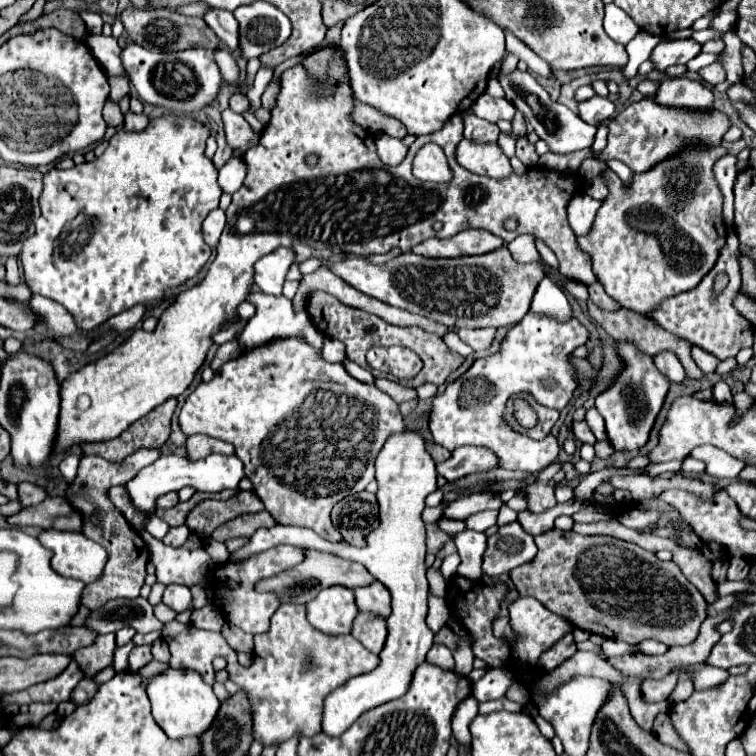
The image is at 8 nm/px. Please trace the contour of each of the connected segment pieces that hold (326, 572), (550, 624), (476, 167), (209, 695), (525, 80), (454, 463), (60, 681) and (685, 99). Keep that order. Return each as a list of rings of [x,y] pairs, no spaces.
[[[306,550],[304,552],[304,560],[276,576],[270,576],[266,580],[260,580],[254,590],[256,592],[272,592],[276,594],[276,598],[280,600],[280,604],[308,604],[310,600],[314,600],[318,596],[320,590],[328,588],[328,586],[346,586],[346,588],[358,588],[364,586],[368,582],[372,582],[372,574],[358,562],[350,562],[344,558],[338,558],[334,554],[326,554],[326,552],[318,552],[318,550]]]
[[[520,596],[518,600],[510,602],[508,614],[518,634],[514,656],[518,660],[524,660],[524,664],[530,668],[536,666],[544,650],[548,650],[568,630],[572,630],[572,624],[568,620],[550,612],[534,598]]]
[[[462,138],[456,148],[456,162],[464,164],[464,168],[472,174],[484,174],[492,178],[508,176],[508,172],[512,172],[508,156],[498,144],[474,144],[466,138]]]
[[[164,668],[156,676],[150,678],[146,686],[148,698],[152,702],[152,716],[160,728],[164,728],[168,738],[184,738],[184,736],[202,736],[208,730],[208,724],[216,718],[216,708],[220,700],[212,692],[200,672],[186,668]]]
[[[502,68],[496,70],[496,80],[502,84],[504,92],[506,92],[506,98],[522,112],[522,114],[528,114],[528,120],[534,128],[534,132],[550,146],[552,152],[558,152],[558,154],[568,154],[568,152],[576,152],[576,150],[584,150],[584,148],[590,148],[592,142],[594,142],[594,134],[596,134],[596,128],[586,124],[584,120],[580,120],[580,116],[572,110],[568,110],[566,106],[550,100],[548,92],[536,82],[536,78],[526,70],[520,70],[516,68],[514,72],[510,74],[504,74]]]
[[[462,446],[452,452],[452,456],[440,464],[436,464],[436,472],[444,476],[448,482],[462,478],[472,472],[488,472],[496,468],[496,456],[486,448]]]
[[[72,660],[70,666],[56,676],[54,680],[48,680],[44,684],[36,684],[24,692],[16,692],[12,696],[2,696],[4,704],[32,704],[32,702],[66,702],[70,700],[70,692],[76,688],[76,684],[84,678],[84,673],[78,664]]]
[[[680,76],[680,78],[666,78],[656,92],[656,100],[660,100],[660,104],[682,108],[710,108],[712,92],[700,82]]]

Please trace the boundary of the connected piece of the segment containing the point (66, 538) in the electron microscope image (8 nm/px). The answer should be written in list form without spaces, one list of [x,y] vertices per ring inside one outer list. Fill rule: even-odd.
[[[44,530],[38,536],[40,544],[52,550],[52,568],[64,578],[74,578],[92,584],[102,576],[106,552],[100,544],[82,536],[82,532]]]

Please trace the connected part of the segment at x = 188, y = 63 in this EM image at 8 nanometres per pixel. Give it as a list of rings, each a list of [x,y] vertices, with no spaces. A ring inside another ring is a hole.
[[[138,44],[122,50],[122,64],[130,74],[140,100],[150,106],[160,106],[170,112],[200,112],[218,100],[222,88],[222,72],[214,58],[204,48],[188,48],[180,52],[152,52]]]

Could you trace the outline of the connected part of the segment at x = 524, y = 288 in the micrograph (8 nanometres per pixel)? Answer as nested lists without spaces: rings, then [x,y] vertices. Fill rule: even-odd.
[[[506,246],[482,256],[434,260],[408,252],[386,264],[370,264],[354,256],[340,262],[326,262],[326,266],[366,296],[448,328],[500,328],[520,322],[528,314],[536,286],[544,278],[538,264],[514,262]]]

